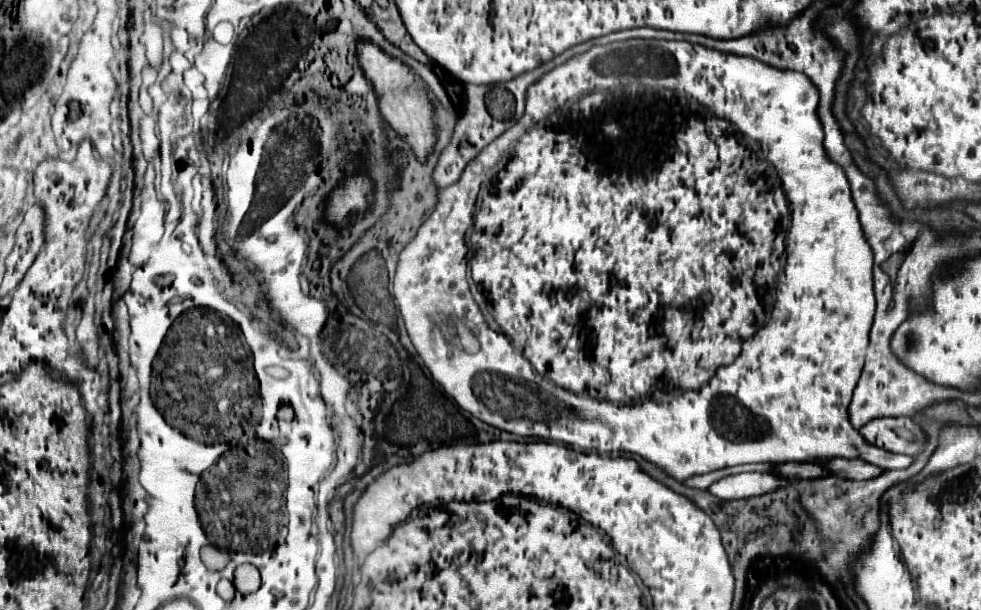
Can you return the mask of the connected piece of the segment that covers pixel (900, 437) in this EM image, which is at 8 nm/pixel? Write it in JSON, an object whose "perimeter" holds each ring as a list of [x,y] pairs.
{"perimeter":[[[908,416],[874,418],[860,428],[860,434],[866,438],[866,442],[882,450],[906,456],[920,454],[920,442],[924,440],[924,432]]]}

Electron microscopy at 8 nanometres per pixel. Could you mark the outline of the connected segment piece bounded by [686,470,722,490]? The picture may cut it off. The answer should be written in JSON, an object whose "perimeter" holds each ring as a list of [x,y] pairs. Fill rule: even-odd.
{"perimeter":[[[716,470],[716,472],[710,472],[710,474],[702,474],[702,476],[694,476],[694,478],[688,478],[686,480],[686,486],[692,486],[692,488],[708,488],[712,482],[716,482],[716,480],[720,480],[722,476],[720,476],[720,470]]]}

